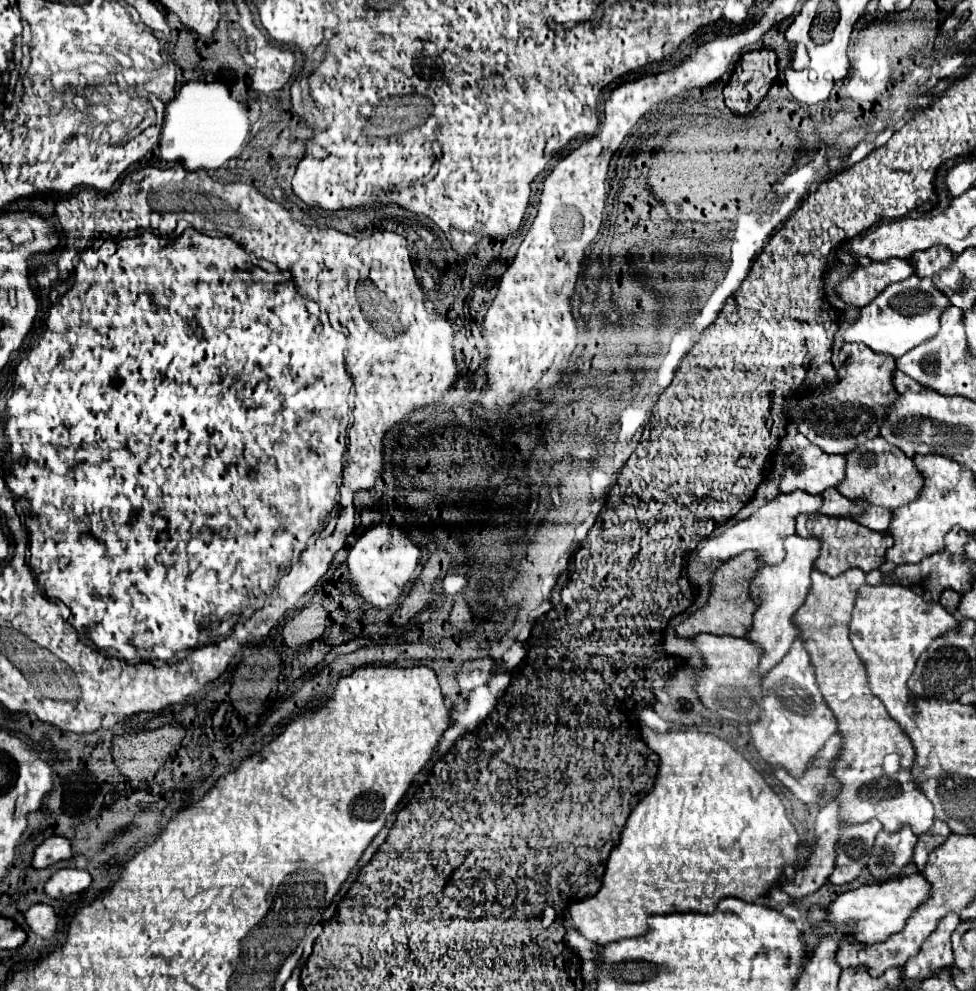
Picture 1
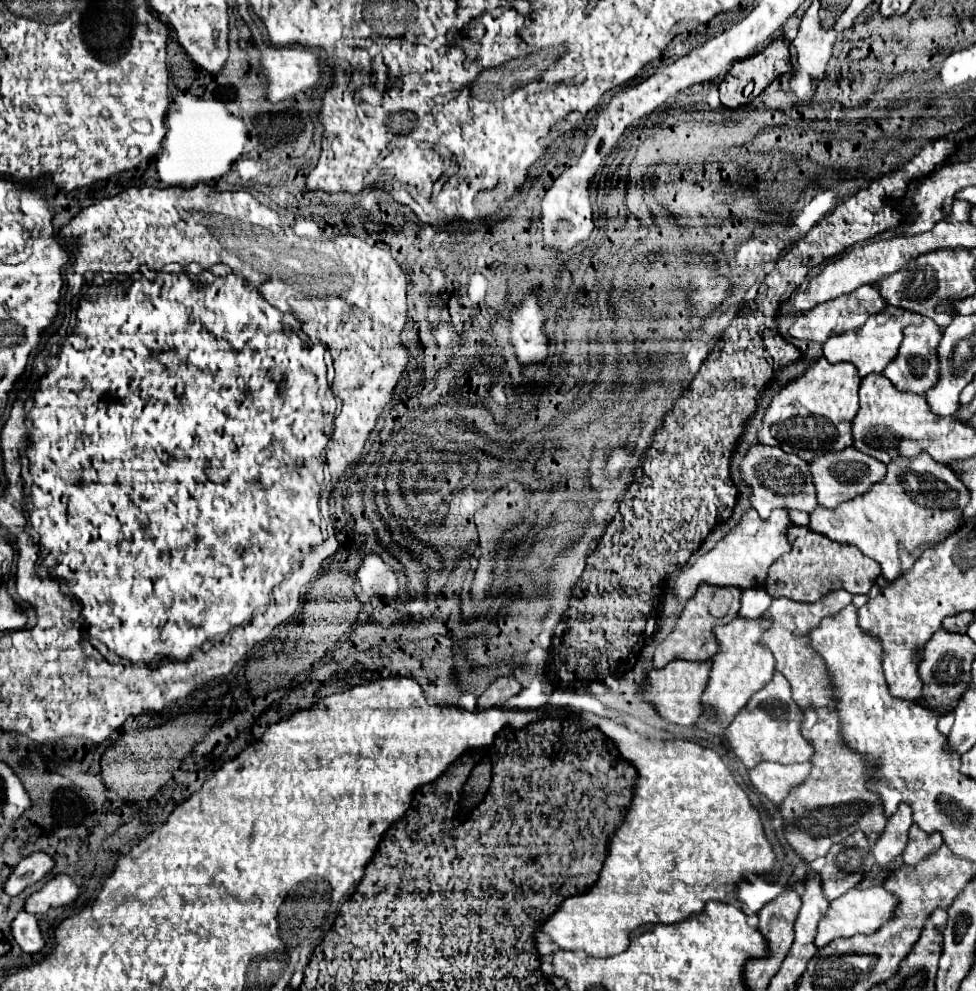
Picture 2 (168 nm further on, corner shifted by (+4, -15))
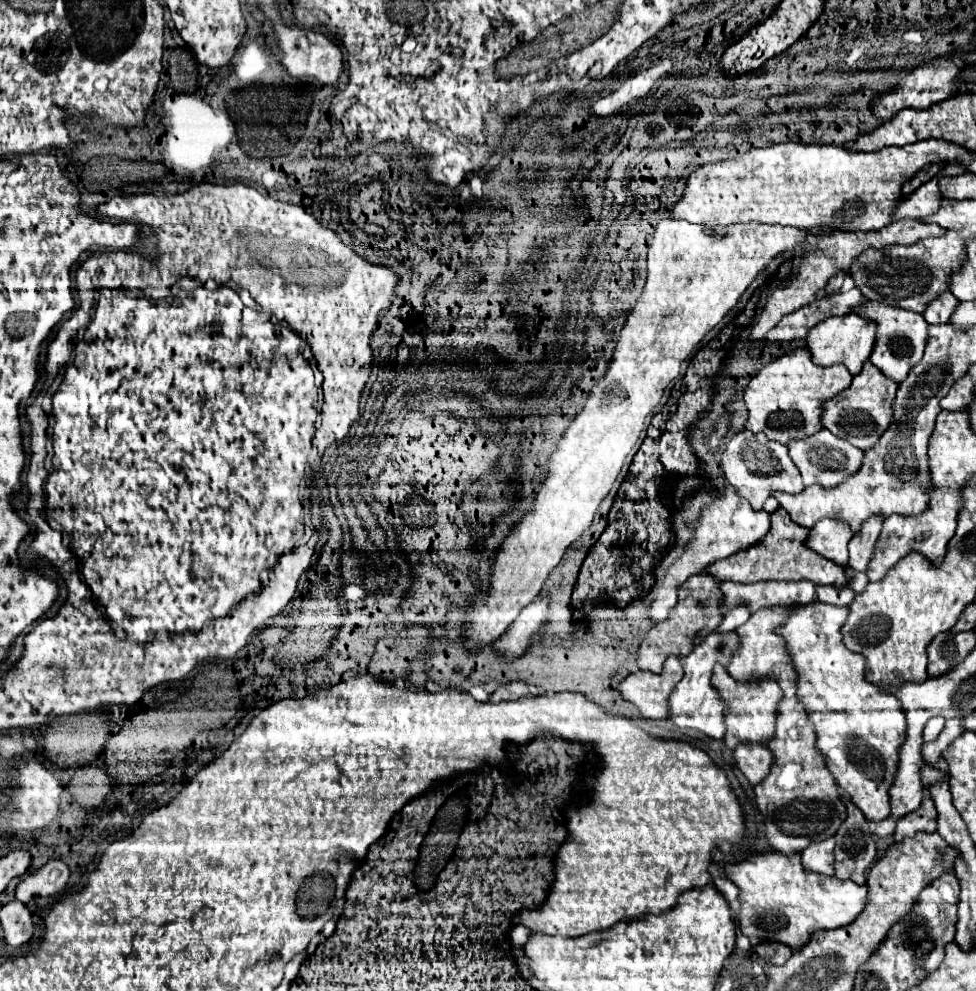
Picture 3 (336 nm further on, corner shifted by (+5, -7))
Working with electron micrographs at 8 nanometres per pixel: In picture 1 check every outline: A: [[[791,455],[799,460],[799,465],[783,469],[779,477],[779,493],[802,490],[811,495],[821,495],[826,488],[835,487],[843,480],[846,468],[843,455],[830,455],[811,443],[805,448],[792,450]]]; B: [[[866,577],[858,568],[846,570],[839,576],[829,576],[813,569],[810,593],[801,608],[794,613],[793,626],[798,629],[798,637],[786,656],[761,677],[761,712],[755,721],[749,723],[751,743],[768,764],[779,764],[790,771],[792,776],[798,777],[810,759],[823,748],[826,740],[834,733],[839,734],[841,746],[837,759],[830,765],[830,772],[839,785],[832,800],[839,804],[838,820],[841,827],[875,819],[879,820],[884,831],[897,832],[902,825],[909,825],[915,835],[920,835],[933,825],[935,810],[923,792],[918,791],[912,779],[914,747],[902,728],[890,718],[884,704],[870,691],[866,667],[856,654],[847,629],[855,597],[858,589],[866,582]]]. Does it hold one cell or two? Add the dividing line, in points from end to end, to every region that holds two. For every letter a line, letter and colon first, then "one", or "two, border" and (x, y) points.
A: one
B: two, border (798, 637), (813, 667), (817, 688), (835, 719), (837, 732)

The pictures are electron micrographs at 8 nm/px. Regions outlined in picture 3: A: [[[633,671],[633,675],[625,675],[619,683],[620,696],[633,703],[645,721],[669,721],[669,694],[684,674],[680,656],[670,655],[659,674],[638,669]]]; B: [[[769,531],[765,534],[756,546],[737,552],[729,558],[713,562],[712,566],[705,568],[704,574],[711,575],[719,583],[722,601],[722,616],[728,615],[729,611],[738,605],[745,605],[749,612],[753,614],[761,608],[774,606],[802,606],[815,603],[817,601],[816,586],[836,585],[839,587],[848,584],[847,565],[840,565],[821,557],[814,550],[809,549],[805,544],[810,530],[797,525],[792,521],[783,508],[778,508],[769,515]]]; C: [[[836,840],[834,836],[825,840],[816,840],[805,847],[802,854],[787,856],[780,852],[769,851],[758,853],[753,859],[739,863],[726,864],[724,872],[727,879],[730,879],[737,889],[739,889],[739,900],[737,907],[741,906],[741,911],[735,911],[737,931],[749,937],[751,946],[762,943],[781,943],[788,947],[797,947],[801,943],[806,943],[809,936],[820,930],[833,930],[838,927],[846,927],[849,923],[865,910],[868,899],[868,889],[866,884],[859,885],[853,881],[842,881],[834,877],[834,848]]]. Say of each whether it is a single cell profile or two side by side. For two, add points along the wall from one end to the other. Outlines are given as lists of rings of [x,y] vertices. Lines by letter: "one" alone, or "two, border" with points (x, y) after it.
A: one
B: two, border (720, 582), (806, 579), (815, 586)
C: two, border (801, 854), (801, 862), (806, 869), (832, 876)

